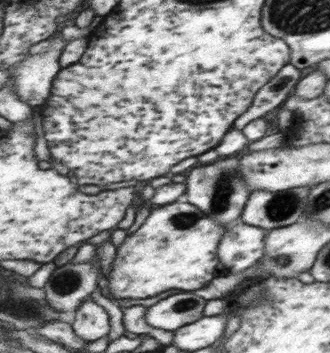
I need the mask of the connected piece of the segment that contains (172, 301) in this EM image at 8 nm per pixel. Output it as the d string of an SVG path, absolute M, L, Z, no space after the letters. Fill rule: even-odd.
M181 291L151 305L146 314L155 328L175 331L182 326L201 321L207 300L193 291Z

